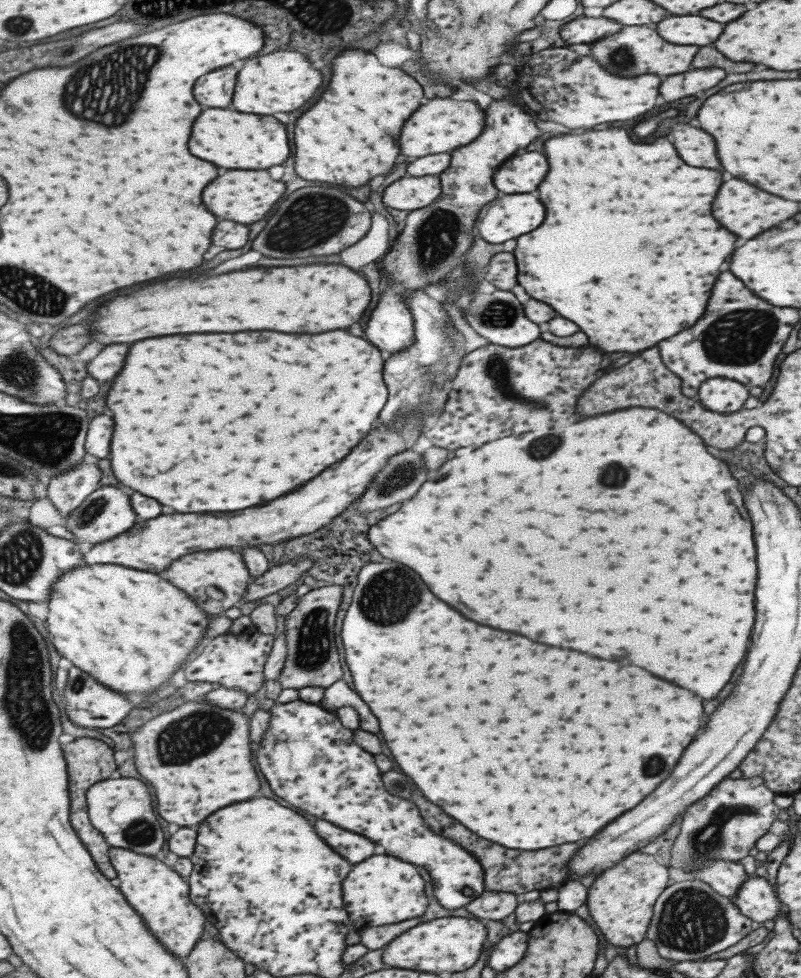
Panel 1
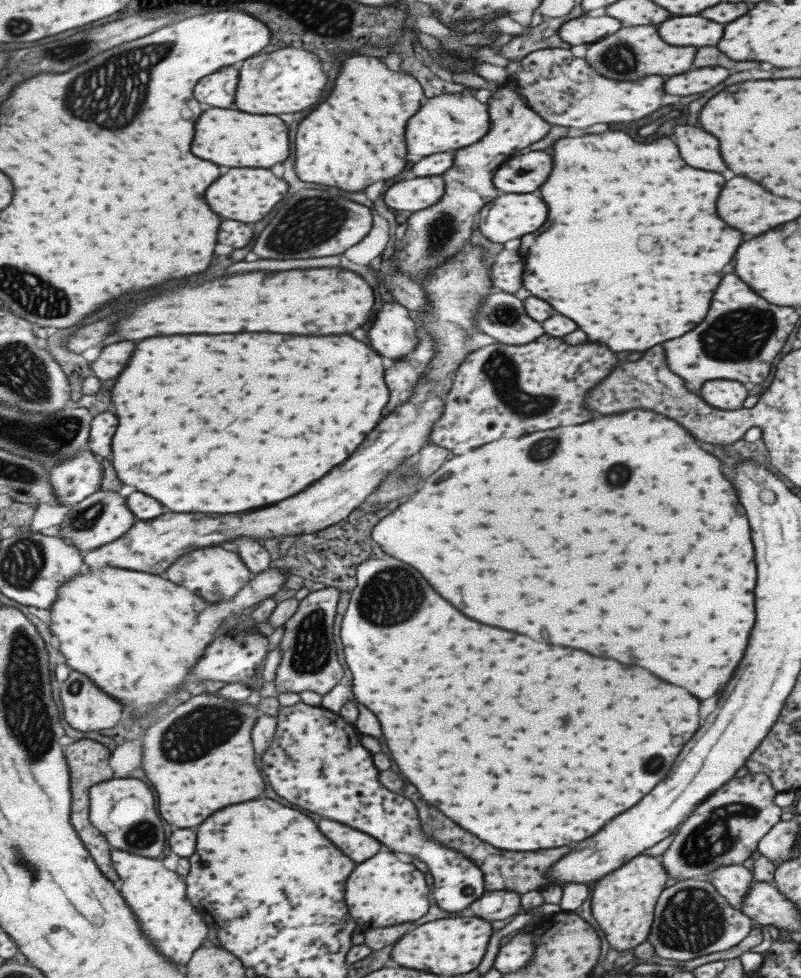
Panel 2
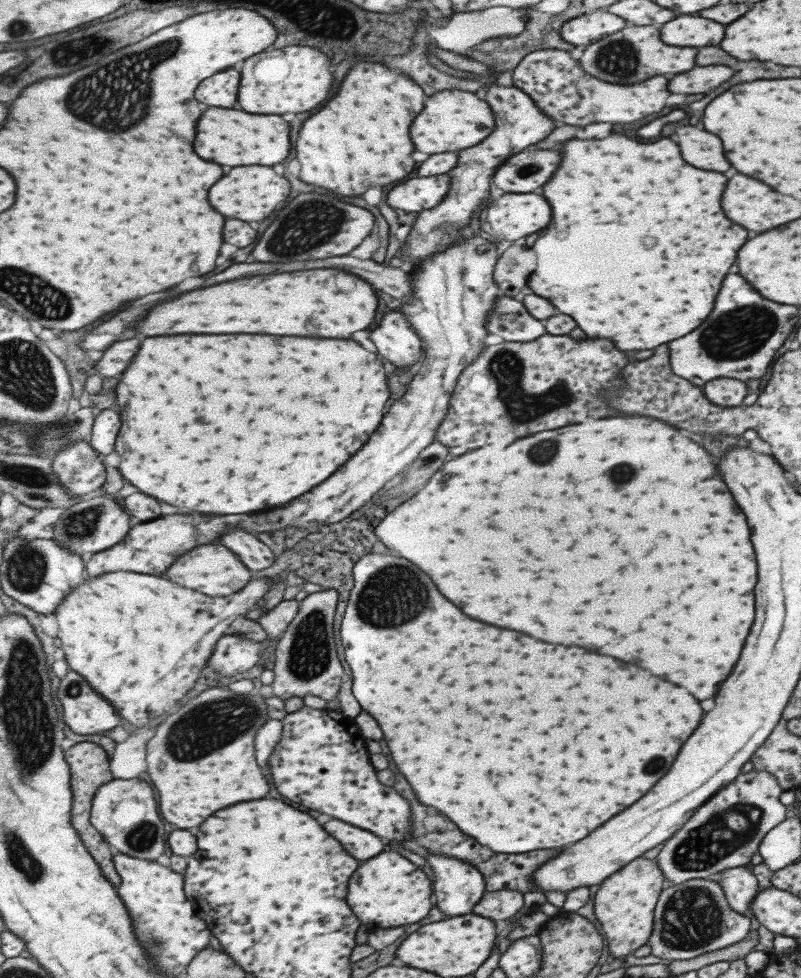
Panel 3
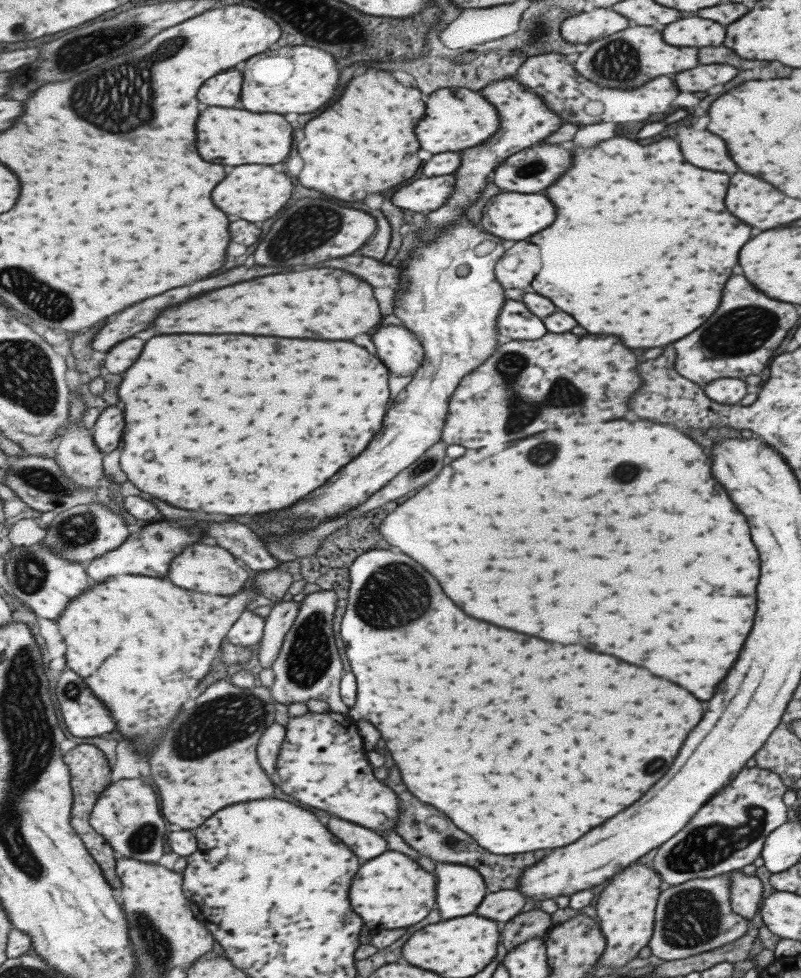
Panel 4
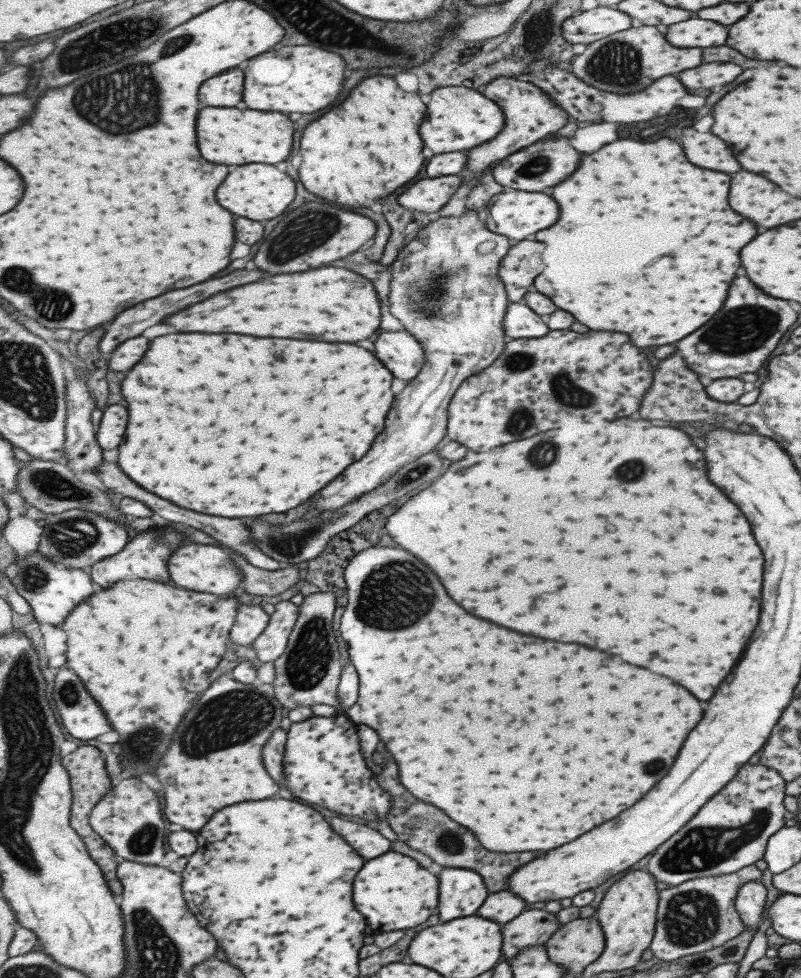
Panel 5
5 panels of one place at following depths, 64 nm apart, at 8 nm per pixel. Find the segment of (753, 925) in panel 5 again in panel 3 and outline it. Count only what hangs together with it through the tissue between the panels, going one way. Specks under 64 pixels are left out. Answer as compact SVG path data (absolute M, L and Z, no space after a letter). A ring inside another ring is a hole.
M733 868L733 870L723 870L717 876L717 882L725 890L725 898L731 910L743 916L751 916L751 902L757 898L757 880L753 872L747 868Z

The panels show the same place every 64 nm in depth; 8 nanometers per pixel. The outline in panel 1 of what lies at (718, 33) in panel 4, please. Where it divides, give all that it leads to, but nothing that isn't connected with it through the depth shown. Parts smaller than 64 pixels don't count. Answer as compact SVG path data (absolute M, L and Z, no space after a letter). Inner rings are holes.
M671 16L657 24L657 34L669 44L705 46L717 40L723 26L701 16Z

